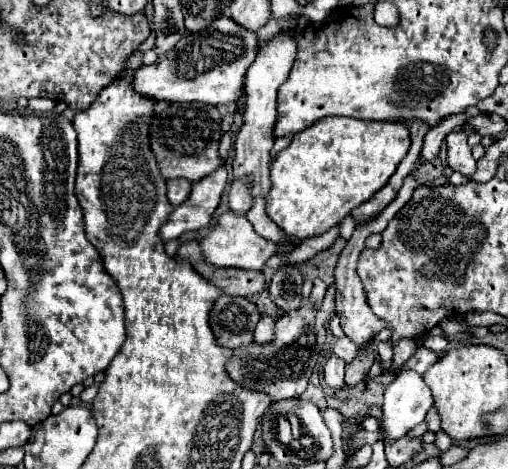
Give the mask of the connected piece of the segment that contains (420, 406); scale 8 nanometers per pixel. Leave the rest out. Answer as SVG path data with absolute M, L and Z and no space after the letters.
M404 370L400 374L396 374L396 378L386 386L384 390L384 426L380 428L382 438L400 438L404 436L408 430L412 430L416 424L420 424L426 418L426 412L432 408L434 400L432 400L432 392L430 388L424 384L424 378L414 372L414 370Z

